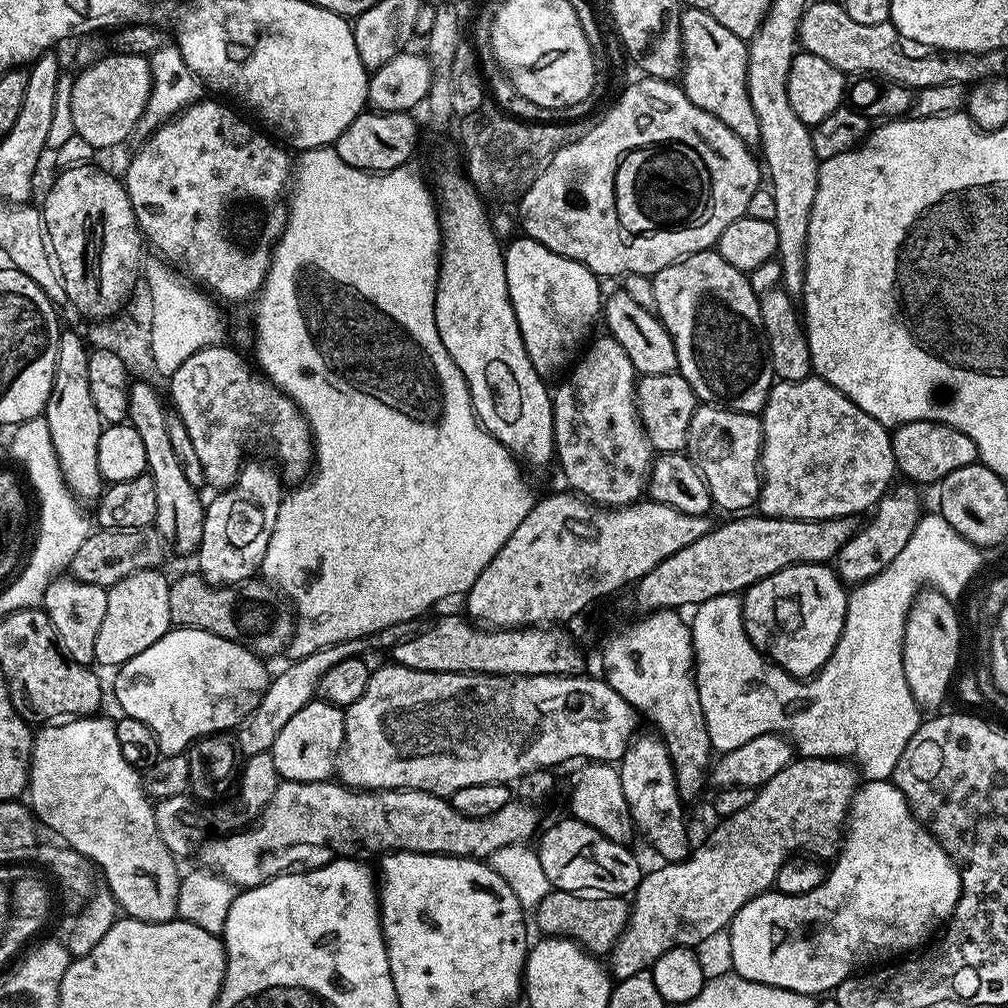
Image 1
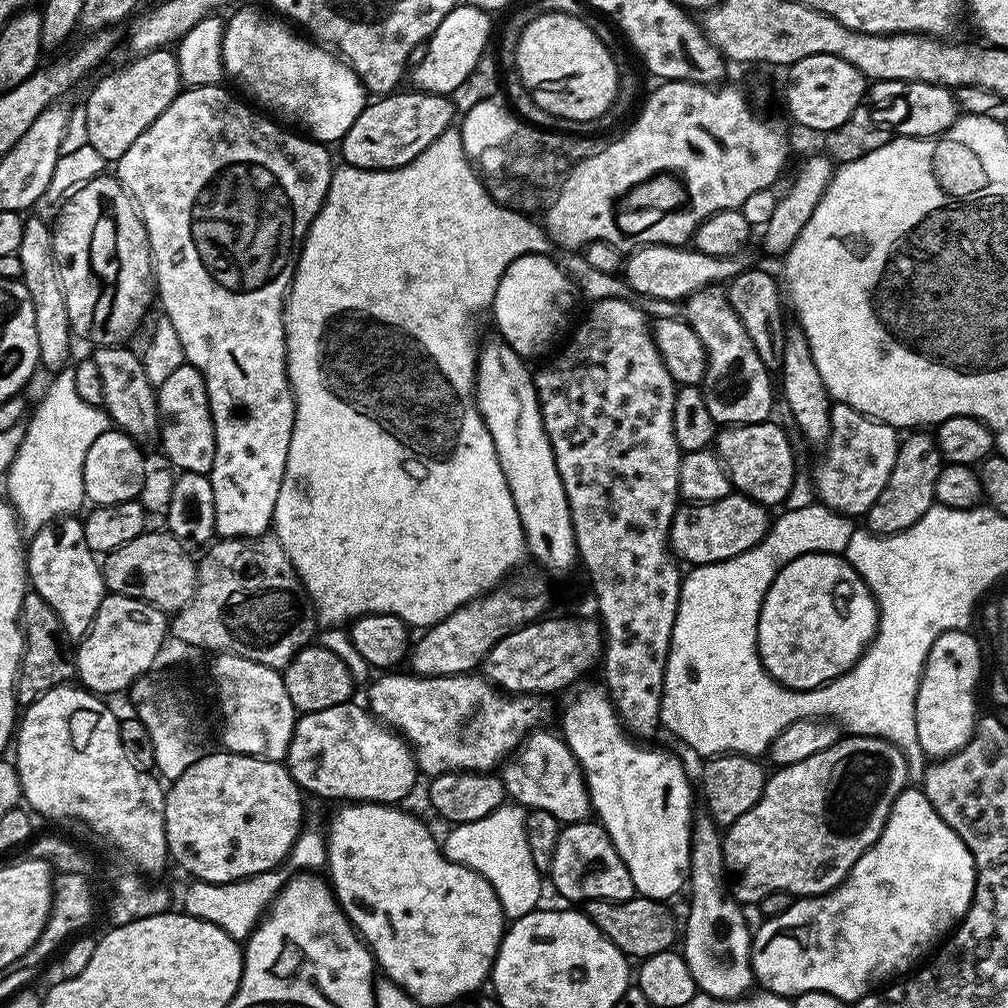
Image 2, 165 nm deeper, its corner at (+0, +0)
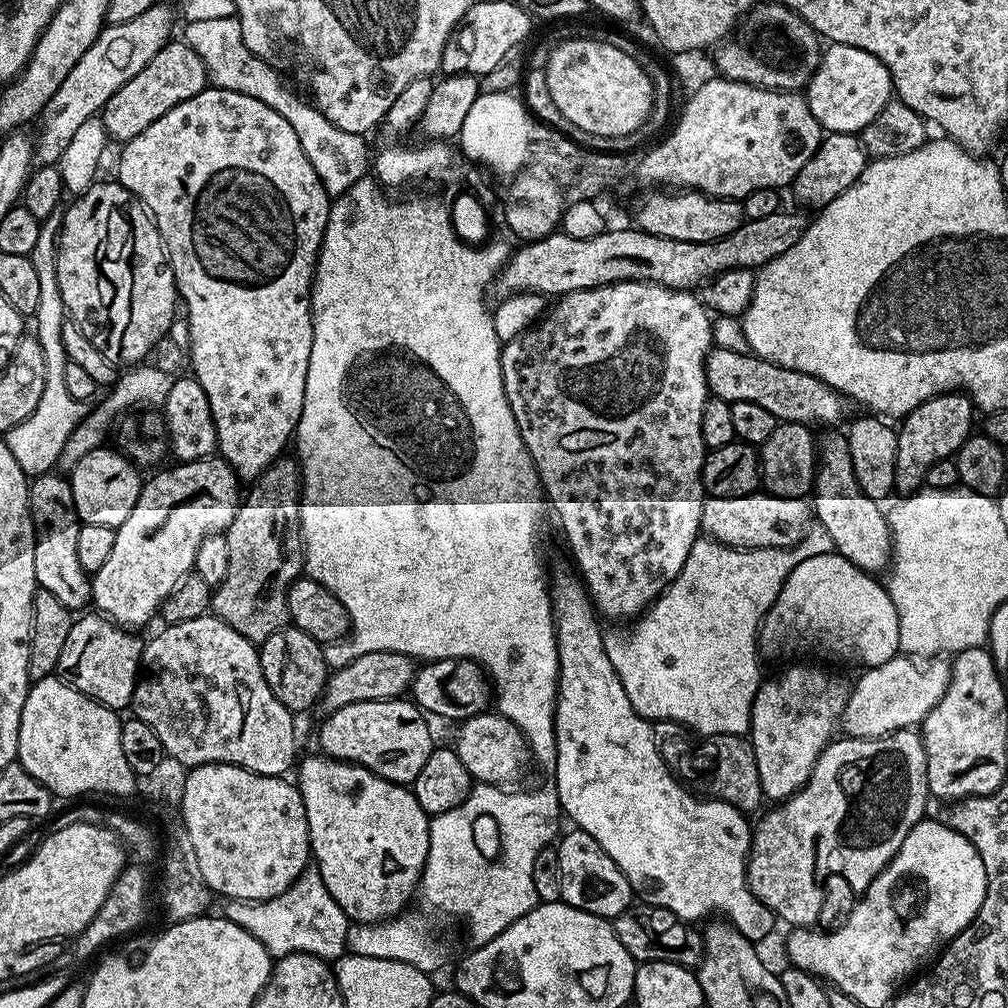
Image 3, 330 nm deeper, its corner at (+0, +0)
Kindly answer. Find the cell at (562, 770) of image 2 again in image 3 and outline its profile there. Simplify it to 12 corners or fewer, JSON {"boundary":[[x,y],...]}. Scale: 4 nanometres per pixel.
{"boundary":[[495,710],[461,720],[454,747],[473,781],[518,779],[528,740]]}

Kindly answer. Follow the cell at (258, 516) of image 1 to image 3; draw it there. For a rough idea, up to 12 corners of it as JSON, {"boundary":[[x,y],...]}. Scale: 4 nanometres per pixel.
{"boundary":[[205,86],[118,152],[241,481],[306,394],[330,197]]}

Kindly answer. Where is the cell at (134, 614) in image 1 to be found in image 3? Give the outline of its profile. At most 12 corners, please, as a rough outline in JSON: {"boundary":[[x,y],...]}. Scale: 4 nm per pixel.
{"boundary":[[92,610],[73,619],[55,675],[127,709],[142,640]]}

